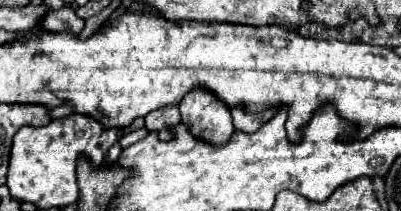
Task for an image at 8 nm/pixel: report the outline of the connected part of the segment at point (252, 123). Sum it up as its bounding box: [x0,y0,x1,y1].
[232,109,276,133]

